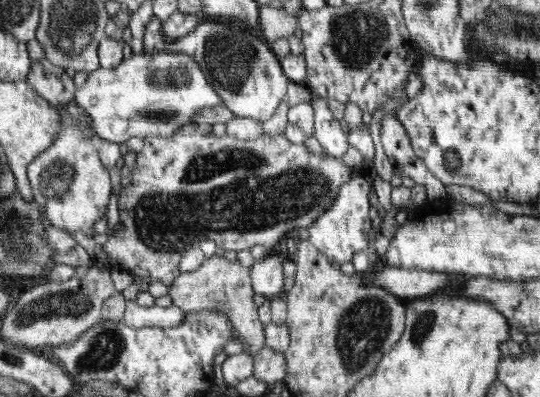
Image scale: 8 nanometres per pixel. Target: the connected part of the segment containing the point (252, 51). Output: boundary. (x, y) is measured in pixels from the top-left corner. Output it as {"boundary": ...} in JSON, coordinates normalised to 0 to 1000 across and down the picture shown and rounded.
{"boundary":[[[289,40],[267,71],[267,134],[341,134],[363,154],[381,204],[400,224],[411,262],[439,295],[459,295],[485,307],[500,302],[519,257],[530,252],[537,202],[528,191],[511,136],[498,121],[478,76],[422,50],[370,50],[352,86],[309,106],[302,91],[302,55]]]}

